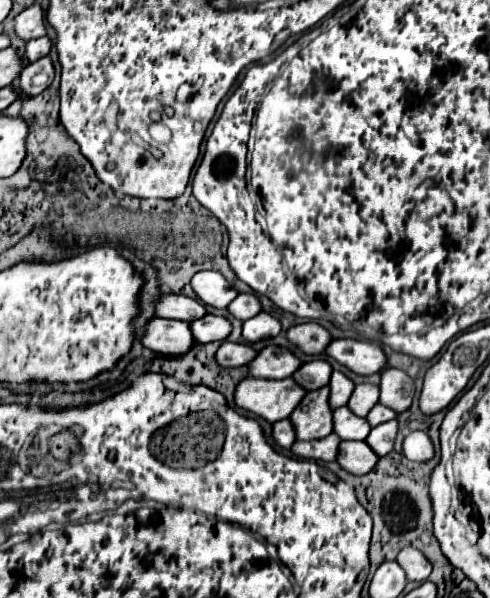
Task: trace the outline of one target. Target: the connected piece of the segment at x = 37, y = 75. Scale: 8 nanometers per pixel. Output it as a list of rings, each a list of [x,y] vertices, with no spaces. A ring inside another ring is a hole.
[[[45,56],[37,62],[31,62],[27,64],[21,74],[19,74],[19,90],[21,94],[27,94],[27,96],[37,96],[41,94],[51,82],[53,82],[53,76],[55,76],[55,70],[53,70],[53,64],[51,64],[51,58]]]

